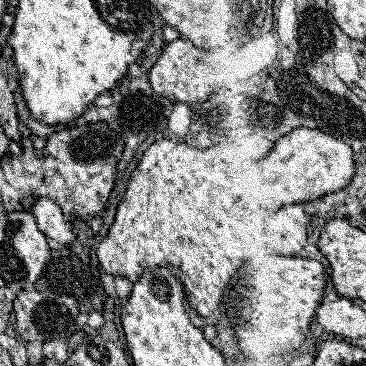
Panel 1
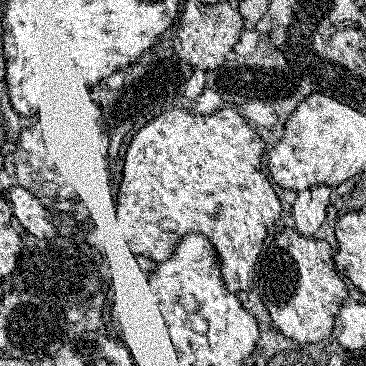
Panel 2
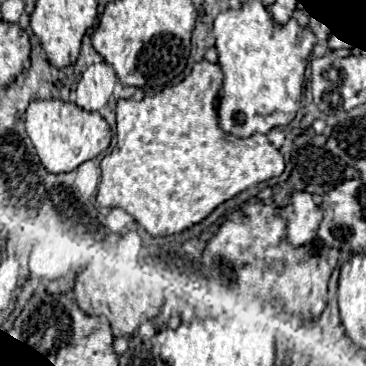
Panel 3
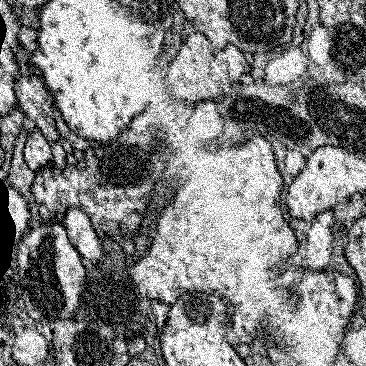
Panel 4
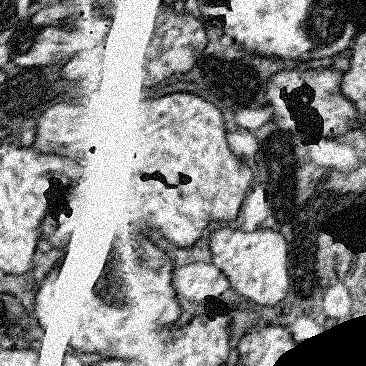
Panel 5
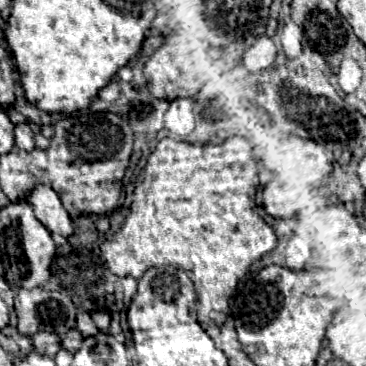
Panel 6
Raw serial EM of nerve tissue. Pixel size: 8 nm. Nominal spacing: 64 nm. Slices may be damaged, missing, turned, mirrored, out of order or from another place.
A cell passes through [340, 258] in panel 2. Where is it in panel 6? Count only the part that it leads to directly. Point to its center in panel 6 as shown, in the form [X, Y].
[356, 281]

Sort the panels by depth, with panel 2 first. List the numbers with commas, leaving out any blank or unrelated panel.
2, 5, 3, 1, 4, 6

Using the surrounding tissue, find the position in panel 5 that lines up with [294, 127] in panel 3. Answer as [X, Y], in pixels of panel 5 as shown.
[4, 138]

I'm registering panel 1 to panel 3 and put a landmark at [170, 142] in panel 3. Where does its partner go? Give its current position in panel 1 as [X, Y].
[191, 230]

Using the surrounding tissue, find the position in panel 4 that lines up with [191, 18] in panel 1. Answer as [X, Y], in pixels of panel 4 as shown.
[205, 9]

